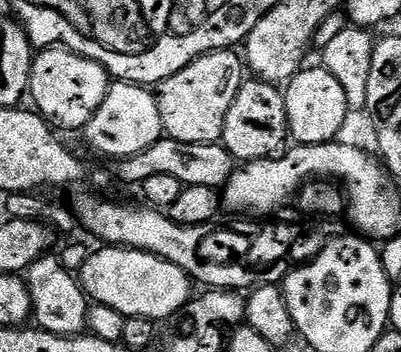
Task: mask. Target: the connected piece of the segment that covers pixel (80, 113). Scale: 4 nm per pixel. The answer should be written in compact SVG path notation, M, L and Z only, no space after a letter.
M44 49L33 58L30 99L36 102L34 104L35 110L43 115L49 124L55 125L57 128L84 128L90 121L90 117L94 117L98 105L102 105L109 86L110 76L105 67L98 61L87 59L84 55L75 55L73 51L67 49Z

